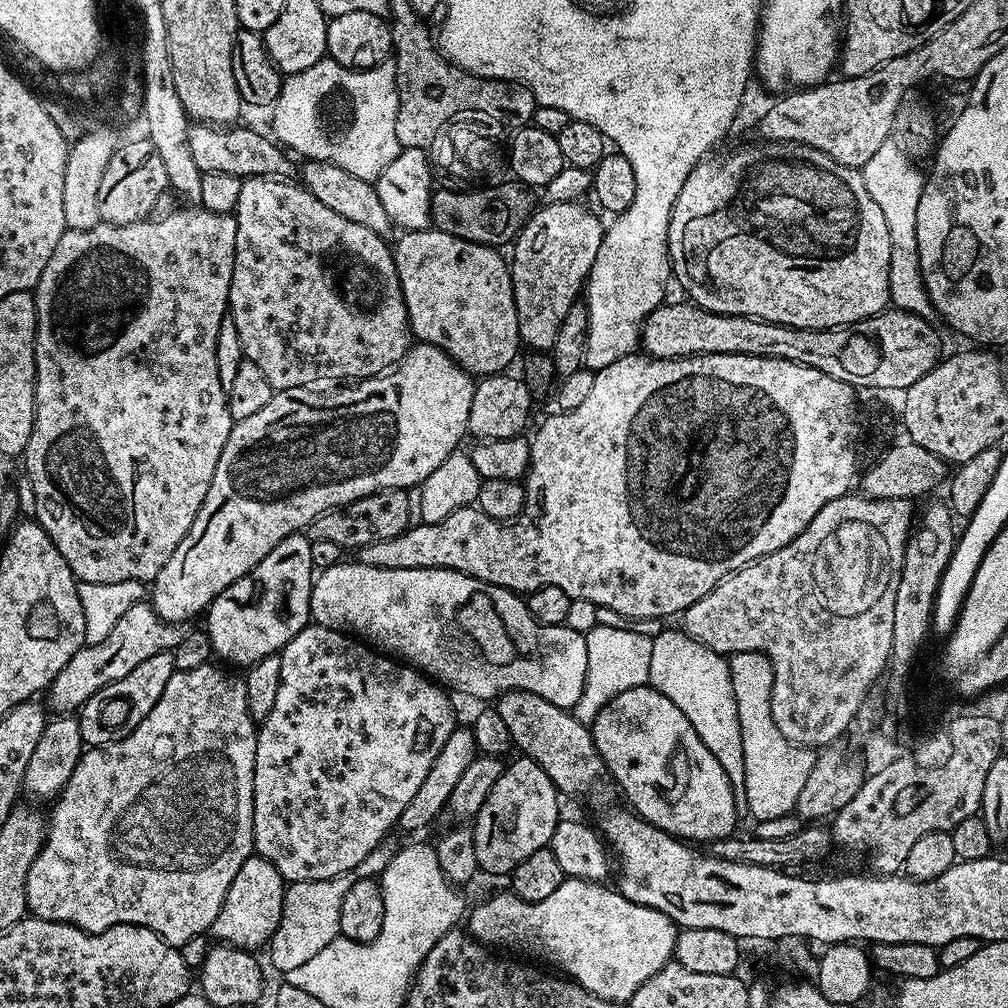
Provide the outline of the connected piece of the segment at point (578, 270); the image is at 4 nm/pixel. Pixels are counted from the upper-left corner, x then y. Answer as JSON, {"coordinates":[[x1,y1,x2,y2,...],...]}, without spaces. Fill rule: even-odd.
{"coordinates":[[567,200,537,207,511,245,510,271,518,330,529,349,552,349,562,318,581,299,588,271,594,266,594,258,598,258,606,224,582,205]]}

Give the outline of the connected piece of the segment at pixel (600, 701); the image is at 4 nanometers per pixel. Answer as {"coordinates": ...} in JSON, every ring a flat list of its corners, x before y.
{"coordinates":[[599,623,585,633,587,642,587,676,583,684,582,698,572,709,574,716,583,724,591,725,596,720,598,713,615,698,618,693,624,693,628,689,643,687,649,683,649,672,652,653,653,637,636,630,622,628,620,626,606,626]]}

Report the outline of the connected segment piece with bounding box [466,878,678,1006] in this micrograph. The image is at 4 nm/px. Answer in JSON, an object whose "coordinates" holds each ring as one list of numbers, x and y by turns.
{"coordinates":[[566,878,562,882,562,886,558,886,558,890,554,890,554,894,549,894,547,898,542,898,542,902,526,902,522,898,518,898,515,892,505,890,505,892,496,892,489,900,484,900,476,909,469,911,466,916,466,928,470,935,480,941,485,946,491,946,496,950,504,950,500,948,517,948,520,952,525,952,528,956,537,956,540,960,549,960,556,969,565,977,571,978,577,984,581,984,586,990,590,990,590,994,598,994,598,998,606,998,612,1000,616,1005,623,1005,631,1000,632,995,644,982,650,978,654,978,654,974,658,974,658,970,662,970,673,959,676,951,676,933,678,925,672,921,666,914,662,914,656,908,651,908,645,904,638,902,630,902,630,898,626,898,615,887,604,888,603,883,595,880,573,880]]}

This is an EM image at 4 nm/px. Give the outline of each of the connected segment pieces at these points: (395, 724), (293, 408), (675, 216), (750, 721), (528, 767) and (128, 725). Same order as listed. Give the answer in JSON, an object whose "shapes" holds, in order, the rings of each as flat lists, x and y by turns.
{"shapes":[[[315,622,303,628,286,647,280,649,282,674,278,682,278,699,270,714,261,721,256,734,256,757,254,758,254,852,266,858,282,874,285,881,293,880,329,880,335,876,351,873,376,847,380,839,400,822,402,810,410,806,414,794,422,787,430,766,446,738,450,738,458,720,452,713,452,704,448,701,449,693,439,683,433,682,425,673,393,658,373,650,367,643,353,638,348,632,336,632]],[[413,343,391,370,337,388,337,392,281,388,273,391,262,410,233,423,194,526,178,542,170,562,151,581,150,603,166,623,184,624,199,612,201,615,226,586,258,566,278,542,303,533,323,512,384,488,407,490,422,485,448,455,461,447,460,439,469,435,470,402,476,384,461,364,433,344]],[[791,142,759,143,752,144,749,148,736,150,725,157,716,156,717,154,709,155,696,164,682,190,678,192,678,198,672,207,670,226,668,227,668,259,672,261,671,275,676,276,678,281,685,286,685,290,688,292,688,300,695,304,697,308,704,308,708,312,717,312,723,316,749,316,755,320,765,320,771,324,785,324,791,328,843,328,845,324,857,324,859,320,877,316,878,313,885,311,890,304,888,298,888,291,890,290,890,230,886,230,886,218,882,218,881,208,874,202,874,198,870,198,870,193,866,190,863,171,859,168,842,166,838,162,834,162,834,158,822,154,822,150,814,150,805,144,793,144]],[[733,652,727,661,742,732,749,817,759,822,795,813,798,794,802,794,802,786,806,786,810,770,814,770,817,753,802,744,790,742,786,734,778,730,778,722,774,722,774,670,770,658,764,652]],[[520,754,517,757,513,764,509,763,505,767,498,782,494,782,494,790,490,790,486,802,482,802,482,810,478,810,470,828,474,838,474,854,478,854,480,872,484,874,489,872,492,876,507,877,522,862,526,862,526,858,530,858,534,850,549,847,552,843,554,826,558,826,558,822,562,819,561,797,557,793,554,782,550,782,546,770,542,770,542,766,538,766,538,762,534,762,529,756]],[[172,652,154,654,154,658,146,658,142,666,134,666,126,678,118,678,118,682,110,682,98,690,78,709,78,719,82,738,88,748,101,748,116,740,126,738,154,710,156,703,162,698,162,690,166,690,166,682,170,682,176,663]]]}

